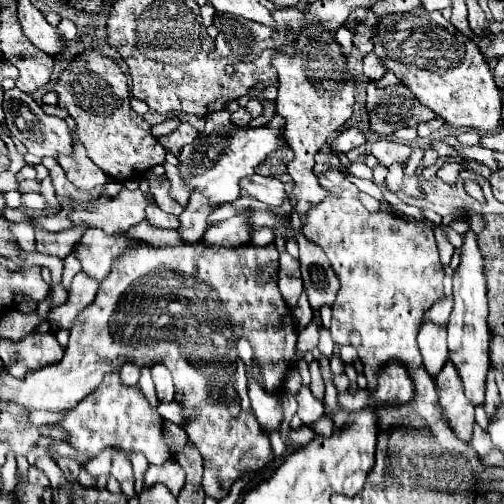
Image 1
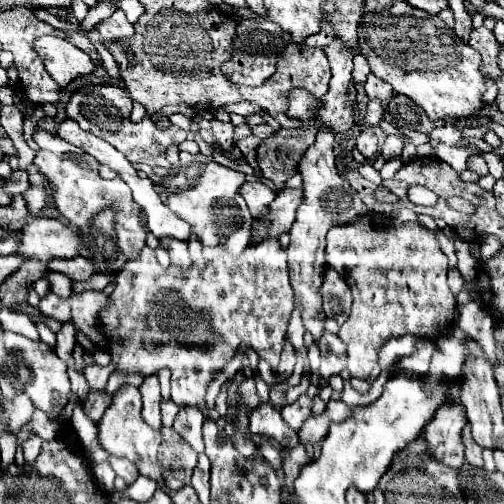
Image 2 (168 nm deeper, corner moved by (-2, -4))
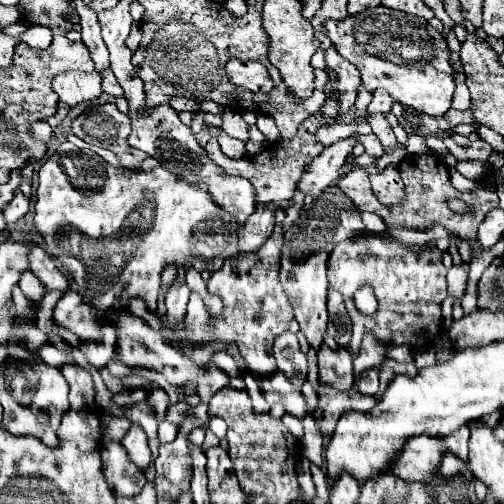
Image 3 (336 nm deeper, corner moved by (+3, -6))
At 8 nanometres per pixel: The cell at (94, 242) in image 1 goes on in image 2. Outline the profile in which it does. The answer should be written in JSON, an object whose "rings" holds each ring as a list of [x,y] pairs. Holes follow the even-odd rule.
{"rings":[[[73,257],[73,259],[57,259],[47,263],[49,271],[57,271],[67,275],[73,281],[87,281],[87,277],[93,273],[93,261],[83,259],[83,257]]]}

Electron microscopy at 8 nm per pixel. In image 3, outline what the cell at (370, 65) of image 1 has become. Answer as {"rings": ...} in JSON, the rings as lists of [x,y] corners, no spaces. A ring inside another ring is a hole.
{"rings":[[[374,91],[374,97],[368,105],[368,113],[388,113],[392,103],[394,103],[394,99],[390,99],[390,95],[386,95],[386,91]]]}

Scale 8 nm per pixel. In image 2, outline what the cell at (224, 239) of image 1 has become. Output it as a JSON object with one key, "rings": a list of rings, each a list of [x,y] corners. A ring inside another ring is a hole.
{"rings":[[[285,187],[279,191],[275,201],[269,205],[269,213],[265,219],[253,223],[255,235],[253,241],[259,243],[267,237],[279,237],[283,231],[289,231],[291,223],[295,221],[295,211],[303,201],[303,189]]]}

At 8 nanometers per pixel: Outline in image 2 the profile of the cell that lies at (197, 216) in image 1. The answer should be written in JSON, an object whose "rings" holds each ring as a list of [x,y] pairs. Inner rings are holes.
{"rings":[[[161,239],[161,243],[165,247],[169,247],[169,255],[171,255],[171,265],[181,267],[181,269],[189,269],[191,267],[191,259],[189,259],[189,247],[183,241],[177,239]]]}

